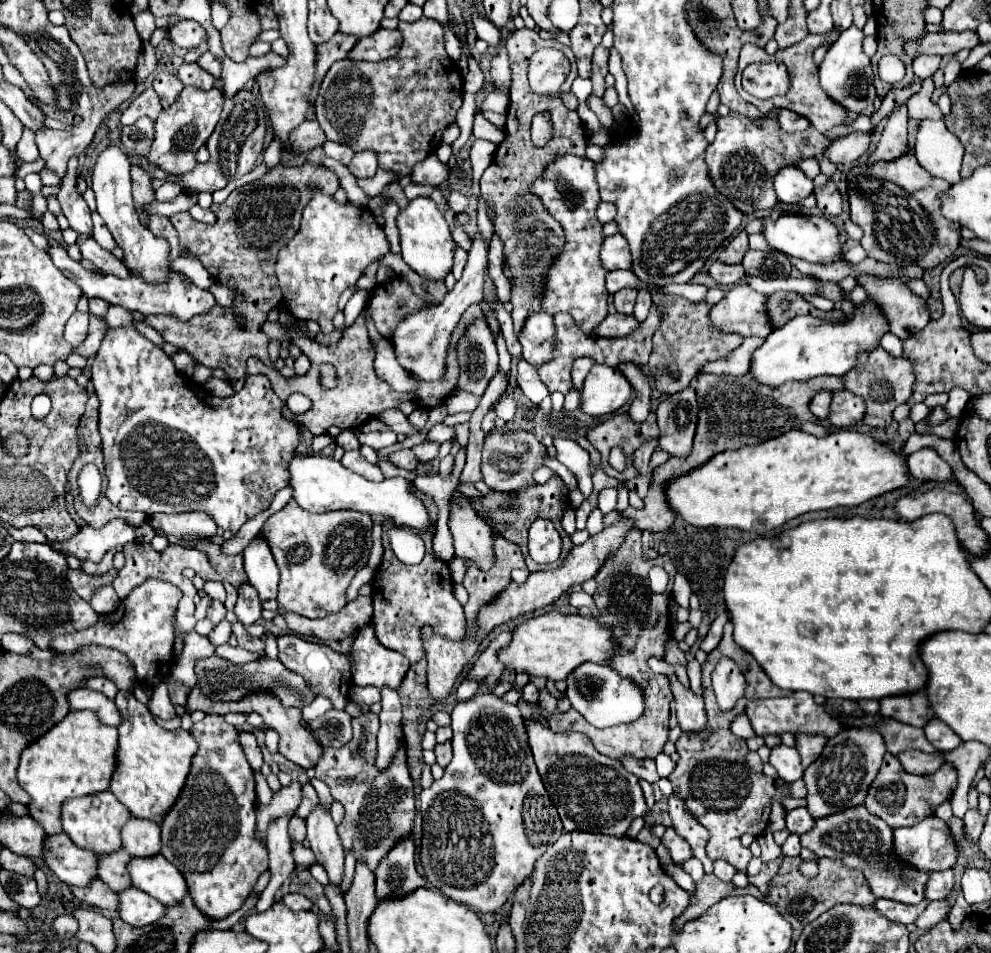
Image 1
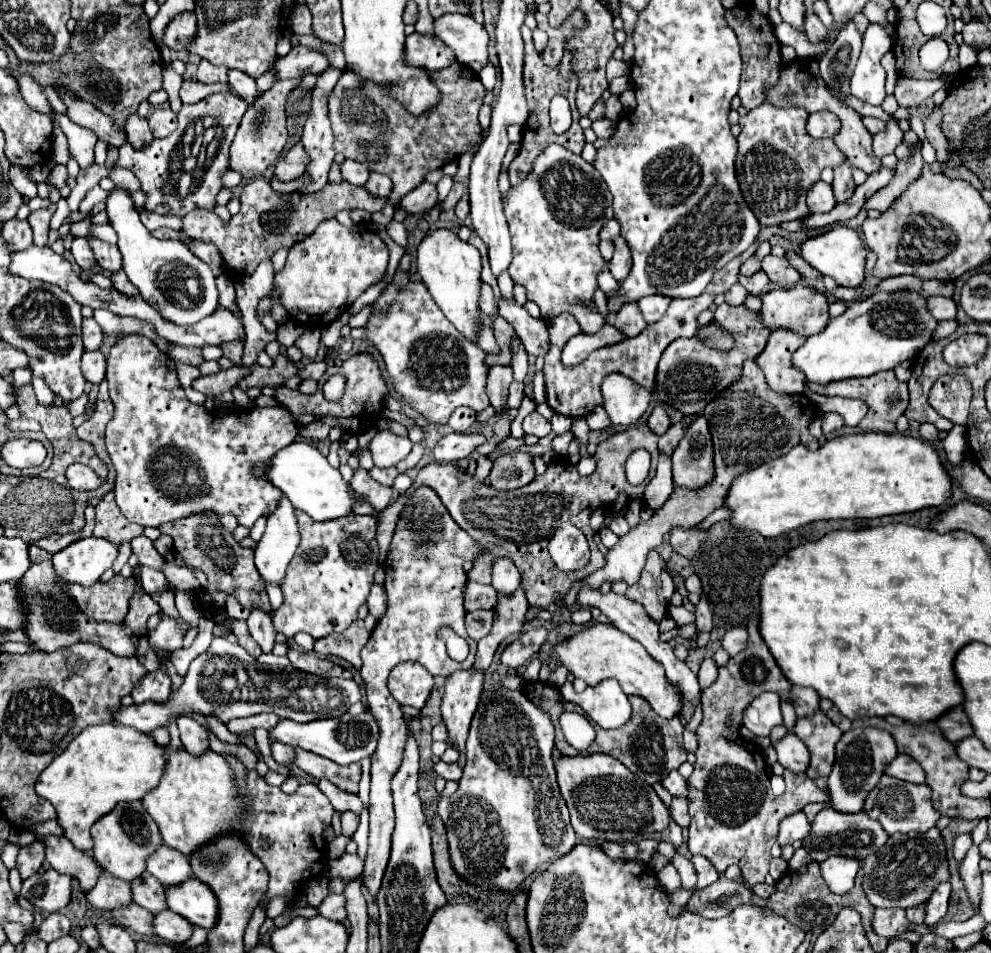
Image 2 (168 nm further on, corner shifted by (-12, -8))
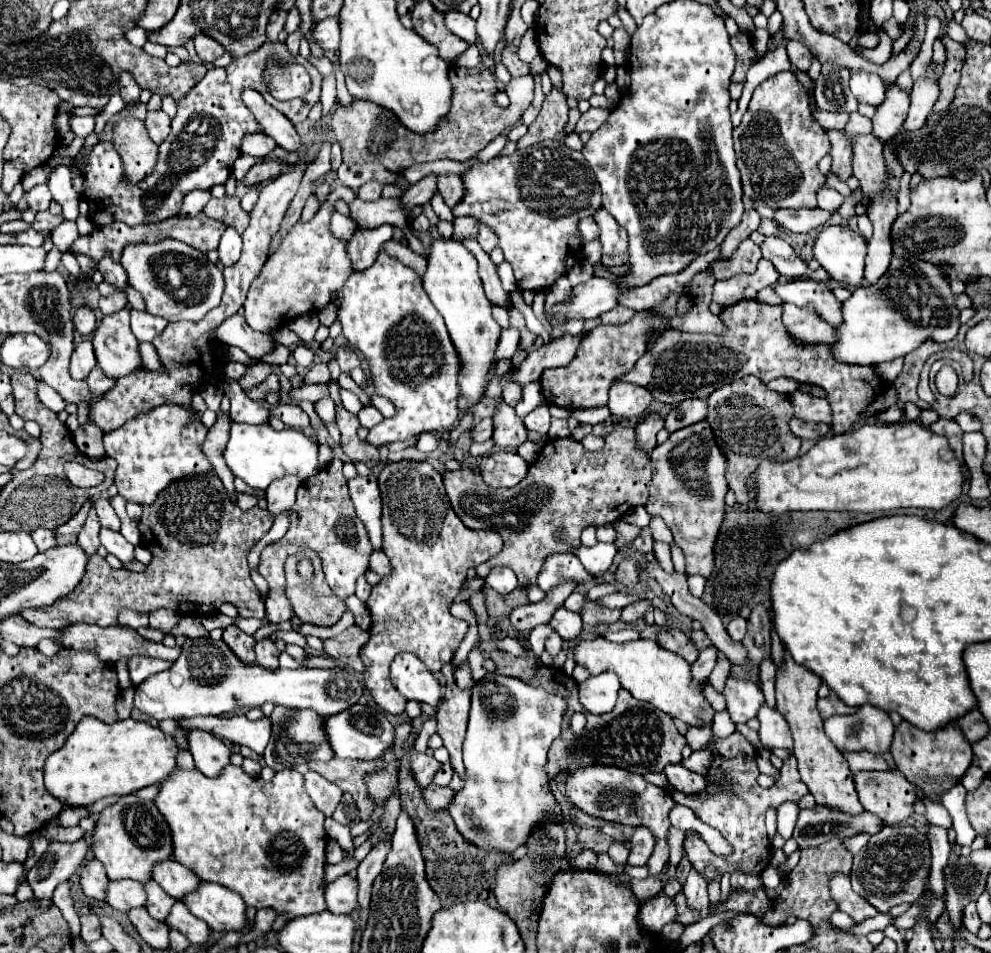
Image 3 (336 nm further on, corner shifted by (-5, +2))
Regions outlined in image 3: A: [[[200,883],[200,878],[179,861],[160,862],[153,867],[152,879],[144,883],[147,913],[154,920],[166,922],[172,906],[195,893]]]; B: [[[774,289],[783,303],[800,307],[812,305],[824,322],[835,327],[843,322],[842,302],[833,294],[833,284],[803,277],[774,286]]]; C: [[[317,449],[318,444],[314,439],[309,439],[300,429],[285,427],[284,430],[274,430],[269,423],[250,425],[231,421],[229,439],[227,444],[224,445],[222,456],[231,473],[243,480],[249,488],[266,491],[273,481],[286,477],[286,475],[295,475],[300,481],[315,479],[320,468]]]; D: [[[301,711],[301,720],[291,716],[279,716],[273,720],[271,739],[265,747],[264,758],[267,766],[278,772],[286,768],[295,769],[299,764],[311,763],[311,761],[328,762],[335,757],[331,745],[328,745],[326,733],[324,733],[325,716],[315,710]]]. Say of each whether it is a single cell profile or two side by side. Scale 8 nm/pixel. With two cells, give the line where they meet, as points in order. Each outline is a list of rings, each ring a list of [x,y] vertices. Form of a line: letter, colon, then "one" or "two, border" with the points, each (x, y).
A: two, border (152, 879), (164, 891), (176, 901)
B: one
C: one
D: one

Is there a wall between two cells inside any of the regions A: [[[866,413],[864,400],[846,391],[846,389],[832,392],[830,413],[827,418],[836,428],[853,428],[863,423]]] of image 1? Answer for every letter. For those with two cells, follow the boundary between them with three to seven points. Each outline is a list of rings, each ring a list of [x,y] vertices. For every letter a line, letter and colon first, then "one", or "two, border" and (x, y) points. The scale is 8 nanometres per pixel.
A: one

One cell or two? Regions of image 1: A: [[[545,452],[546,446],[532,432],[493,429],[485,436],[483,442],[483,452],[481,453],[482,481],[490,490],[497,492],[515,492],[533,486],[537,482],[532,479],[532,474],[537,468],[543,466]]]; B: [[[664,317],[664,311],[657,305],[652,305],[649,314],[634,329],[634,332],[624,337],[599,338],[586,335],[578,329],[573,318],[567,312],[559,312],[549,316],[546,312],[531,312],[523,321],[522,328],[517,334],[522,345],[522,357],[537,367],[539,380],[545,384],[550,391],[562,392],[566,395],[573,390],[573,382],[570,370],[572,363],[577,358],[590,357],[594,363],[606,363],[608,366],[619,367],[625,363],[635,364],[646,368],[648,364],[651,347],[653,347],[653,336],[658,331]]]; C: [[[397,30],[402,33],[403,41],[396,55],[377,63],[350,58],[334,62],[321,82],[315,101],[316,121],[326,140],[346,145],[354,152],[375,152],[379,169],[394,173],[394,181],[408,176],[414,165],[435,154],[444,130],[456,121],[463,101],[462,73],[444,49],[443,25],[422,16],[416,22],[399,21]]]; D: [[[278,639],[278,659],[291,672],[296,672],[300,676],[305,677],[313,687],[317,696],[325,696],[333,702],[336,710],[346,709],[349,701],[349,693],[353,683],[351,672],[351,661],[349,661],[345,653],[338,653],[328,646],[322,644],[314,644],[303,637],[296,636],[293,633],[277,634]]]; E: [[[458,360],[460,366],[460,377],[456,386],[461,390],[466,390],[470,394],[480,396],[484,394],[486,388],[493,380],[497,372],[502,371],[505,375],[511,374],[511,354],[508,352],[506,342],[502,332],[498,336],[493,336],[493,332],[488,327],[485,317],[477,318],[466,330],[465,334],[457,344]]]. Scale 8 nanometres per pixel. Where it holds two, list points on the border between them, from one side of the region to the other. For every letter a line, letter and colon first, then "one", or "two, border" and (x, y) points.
A: one
B: two, border (553, 316), (552, 354), (537, 367)
C: one
D: one
E: two, border (495, 337), (497, 365), (500, 370)

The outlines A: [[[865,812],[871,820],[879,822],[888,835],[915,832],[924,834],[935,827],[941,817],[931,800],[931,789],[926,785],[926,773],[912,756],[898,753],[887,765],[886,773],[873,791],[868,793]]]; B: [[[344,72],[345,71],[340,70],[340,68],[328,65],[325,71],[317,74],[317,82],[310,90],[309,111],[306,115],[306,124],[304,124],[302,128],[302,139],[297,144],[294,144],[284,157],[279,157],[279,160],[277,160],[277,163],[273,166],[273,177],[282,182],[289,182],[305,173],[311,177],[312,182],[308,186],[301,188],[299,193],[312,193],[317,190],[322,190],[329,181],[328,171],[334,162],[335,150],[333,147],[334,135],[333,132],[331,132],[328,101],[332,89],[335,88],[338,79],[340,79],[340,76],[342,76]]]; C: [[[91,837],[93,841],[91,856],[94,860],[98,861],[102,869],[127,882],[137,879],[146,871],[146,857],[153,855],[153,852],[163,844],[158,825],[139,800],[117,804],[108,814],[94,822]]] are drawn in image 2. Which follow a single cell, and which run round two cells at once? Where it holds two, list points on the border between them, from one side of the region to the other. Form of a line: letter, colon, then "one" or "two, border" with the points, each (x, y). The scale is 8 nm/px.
A: two, border (885, 775), (889, 774), (895, 778), (913, 783), (925, 783)
B: two, border (301, 141), (302, 148), (306, 152), (307, 157), (305, 172)
C: one

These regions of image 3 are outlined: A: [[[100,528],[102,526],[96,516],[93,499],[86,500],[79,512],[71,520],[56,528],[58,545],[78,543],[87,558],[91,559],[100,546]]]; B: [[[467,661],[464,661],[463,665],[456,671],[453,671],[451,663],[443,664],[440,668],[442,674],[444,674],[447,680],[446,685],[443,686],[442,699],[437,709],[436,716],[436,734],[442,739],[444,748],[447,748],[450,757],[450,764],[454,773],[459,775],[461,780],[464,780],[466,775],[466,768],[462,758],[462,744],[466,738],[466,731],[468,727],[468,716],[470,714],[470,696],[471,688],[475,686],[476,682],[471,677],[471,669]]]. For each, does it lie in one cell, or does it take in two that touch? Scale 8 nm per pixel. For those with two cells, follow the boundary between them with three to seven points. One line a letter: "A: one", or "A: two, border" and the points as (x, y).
A: two, border (92, 505), (78, 533), (78, 542)
B: two, border (454, 671), (455, 682), (464, 688), (470, 689)

